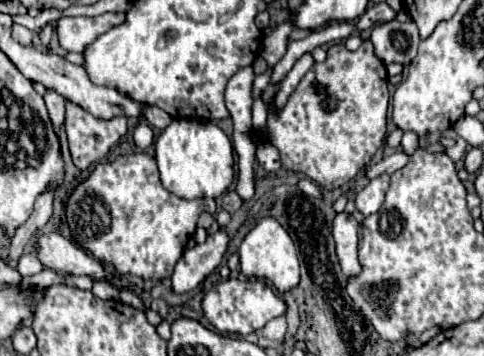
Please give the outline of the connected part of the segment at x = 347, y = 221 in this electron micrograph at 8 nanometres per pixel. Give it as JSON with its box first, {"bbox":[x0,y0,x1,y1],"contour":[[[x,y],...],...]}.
{"bbox":[332,214,360,276],"contour":[[[336,214],[332,224],[332,236],[336,242],[336,256],[340,268],[346,276],[356,276],[360,272],[358,262],[358,222],[352,214]]]}

